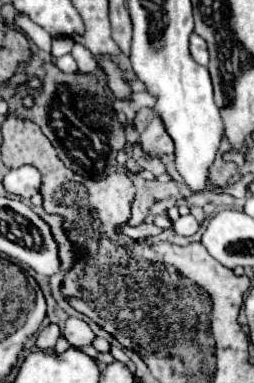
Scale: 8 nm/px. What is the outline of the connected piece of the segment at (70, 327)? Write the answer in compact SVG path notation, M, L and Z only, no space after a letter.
M68 318L62 334L72 346L88 346L94 340L94 332L90 330L90 326L78 318Z

